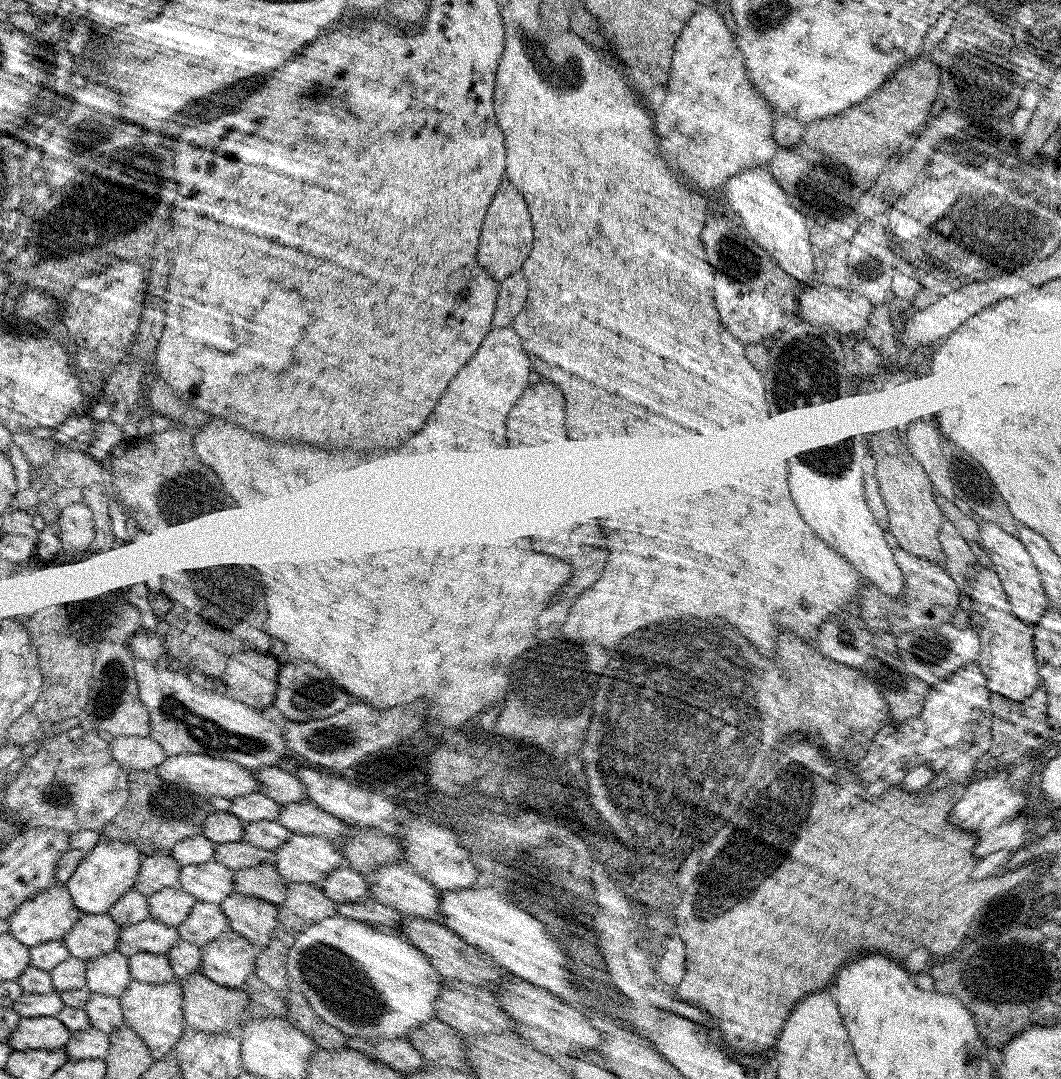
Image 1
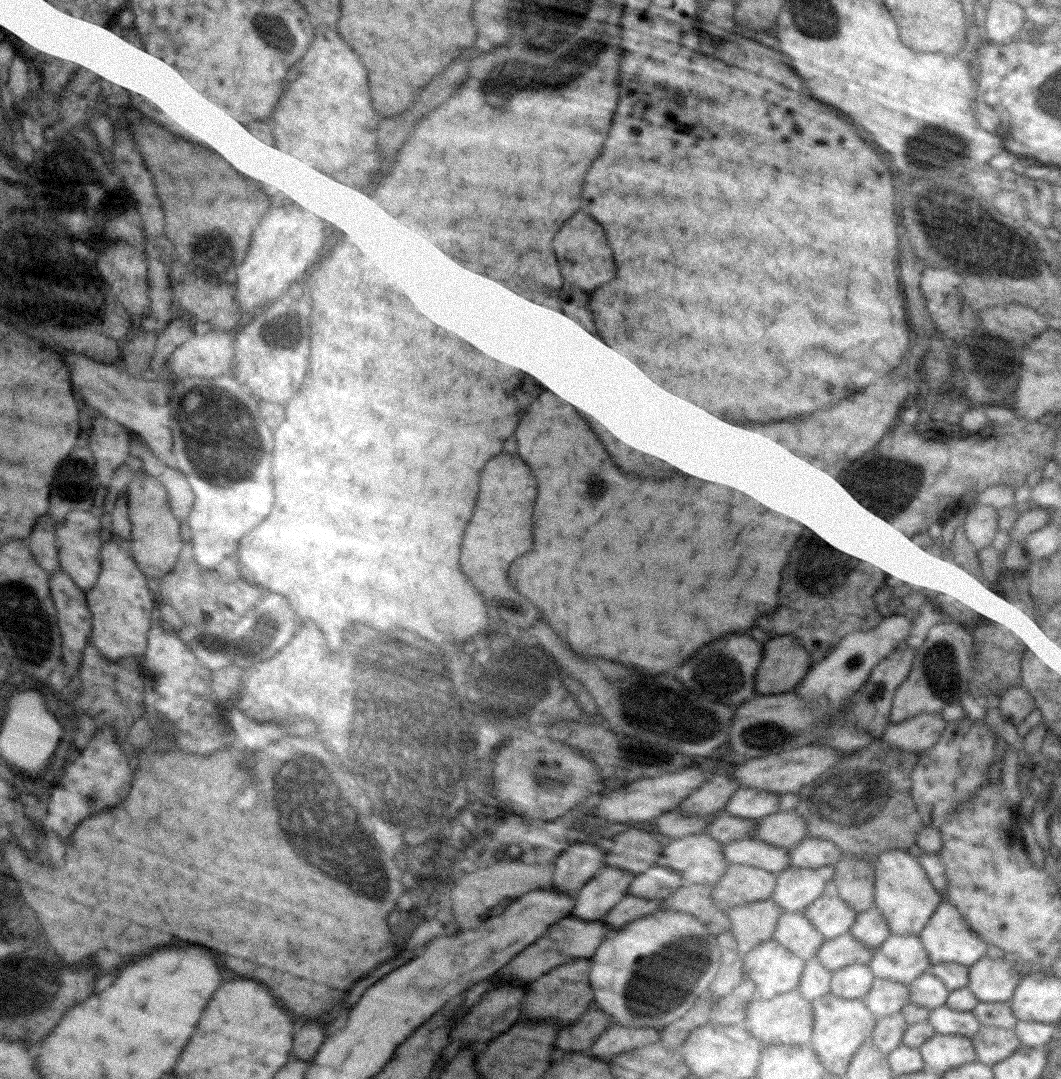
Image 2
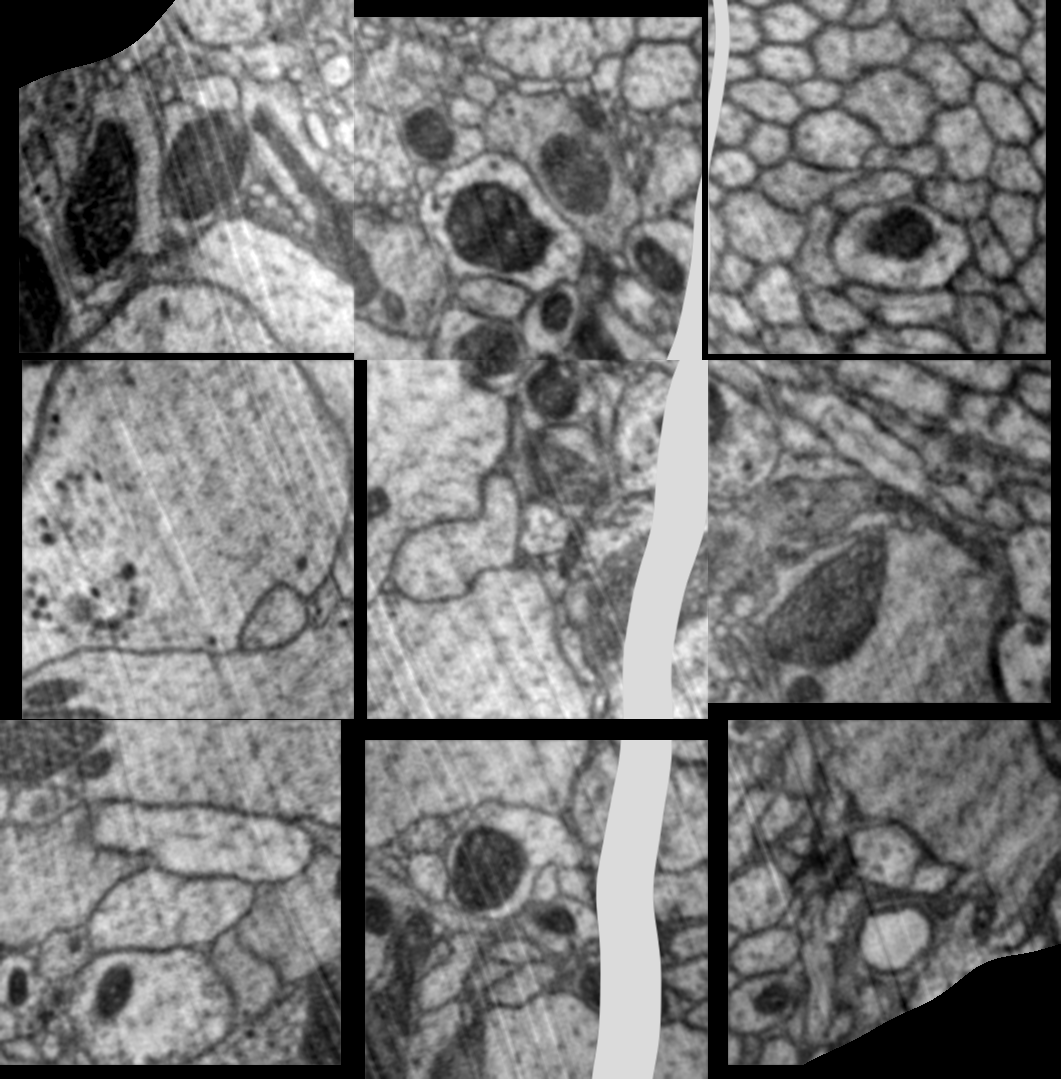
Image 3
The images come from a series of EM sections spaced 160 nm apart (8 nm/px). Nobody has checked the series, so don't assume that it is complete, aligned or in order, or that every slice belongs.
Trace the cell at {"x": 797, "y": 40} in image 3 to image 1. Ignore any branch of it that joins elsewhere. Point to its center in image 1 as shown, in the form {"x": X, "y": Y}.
{"x": 109, "y": 974}

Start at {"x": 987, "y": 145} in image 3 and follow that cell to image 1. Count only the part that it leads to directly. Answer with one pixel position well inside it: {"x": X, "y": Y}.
{"x": 273, "y": 1049}

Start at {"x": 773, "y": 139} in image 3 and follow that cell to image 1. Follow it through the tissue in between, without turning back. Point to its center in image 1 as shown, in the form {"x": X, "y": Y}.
{"x": 206, "y": 923}

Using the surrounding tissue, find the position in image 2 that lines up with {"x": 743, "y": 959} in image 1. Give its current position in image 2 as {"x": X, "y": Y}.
{"x": 327, "y": 937}

